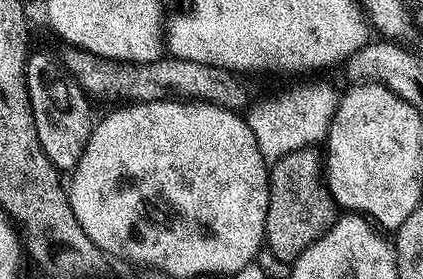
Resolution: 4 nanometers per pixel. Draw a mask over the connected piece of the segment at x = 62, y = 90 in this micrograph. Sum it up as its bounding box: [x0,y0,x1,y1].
[26,52,96,170]

